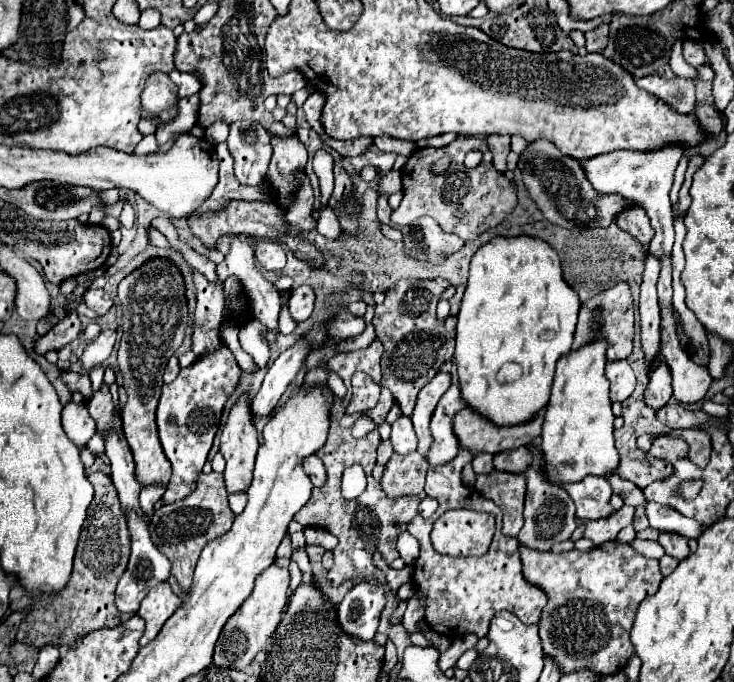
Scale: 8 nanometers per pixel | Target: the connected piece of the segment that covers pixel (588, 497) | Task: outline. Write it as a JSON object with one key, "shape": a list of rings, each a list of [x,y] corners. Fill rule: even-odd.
{"shape":[[[586,476],[580,482],[564,484],[564,490],[574,500],[576,510],[578,510],[578,518],[596,520],[596,518],[580,516],[580,512],[606,512],[604,516],[610,516],[614,512],[610,508],[610,504],[608,504],[608,500],[612,496],[610,484],[604,478],[600,478],[600,476]]]}

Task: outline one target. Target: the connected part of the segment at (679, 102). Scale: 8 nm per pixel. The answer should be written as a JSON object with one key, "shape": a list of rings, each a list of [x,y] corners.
{"shape":[[[644,76],[644,78],[636,80],[636,86],[654,94],[656,98],[664,100],[678,114],[690,114],[696,104],[694,82],[690,78],[666,80],[662,76]]]}

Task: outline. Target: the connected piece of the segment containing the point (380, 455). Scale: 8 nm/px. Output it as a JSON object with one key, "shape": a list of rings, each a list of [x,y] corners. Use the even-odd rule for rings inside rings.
{"shape":[[[389,439],[383,440],[377,449],[377,464],[384,466],[393,455],[394,450]]]}

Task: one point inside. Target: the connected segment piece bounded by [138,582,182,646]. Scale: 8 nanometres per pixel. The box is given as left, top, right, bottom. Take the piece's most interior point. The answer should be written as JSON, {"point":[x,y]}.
{"point":[160,603]}

